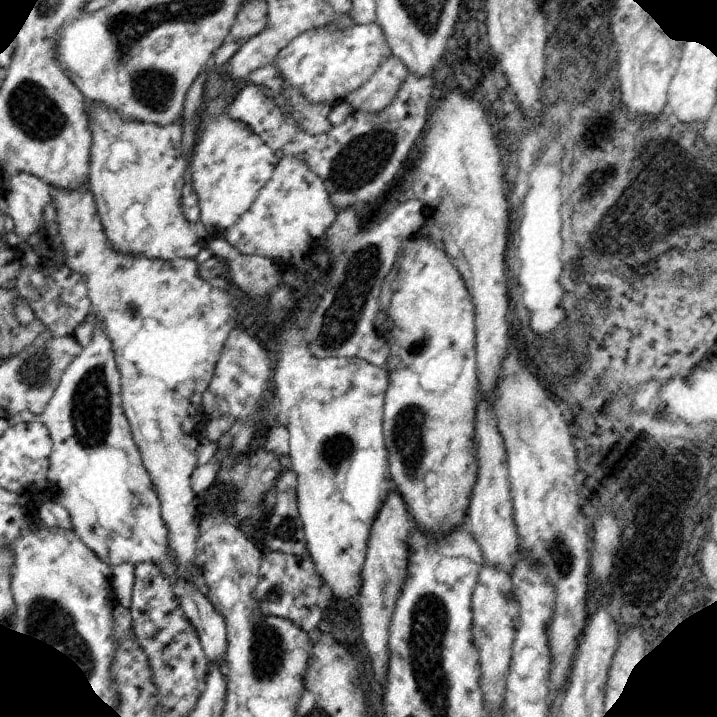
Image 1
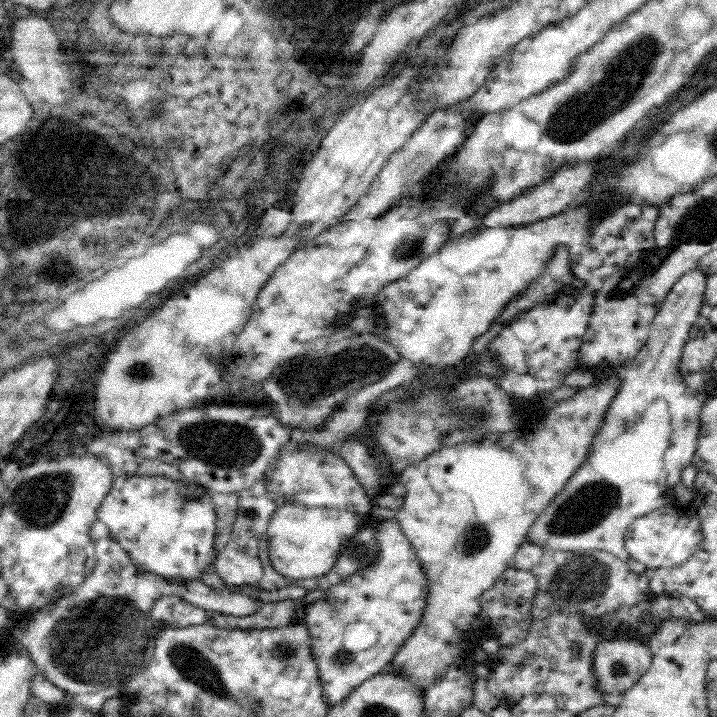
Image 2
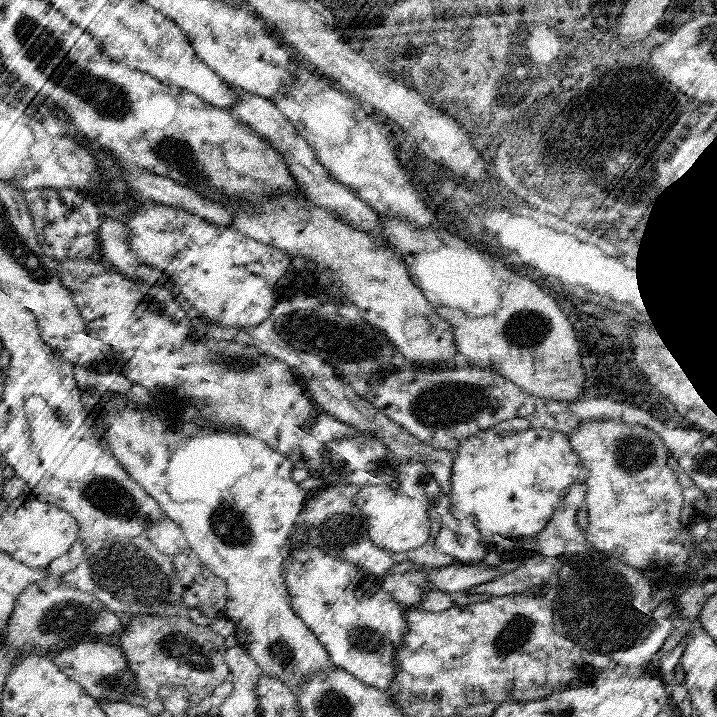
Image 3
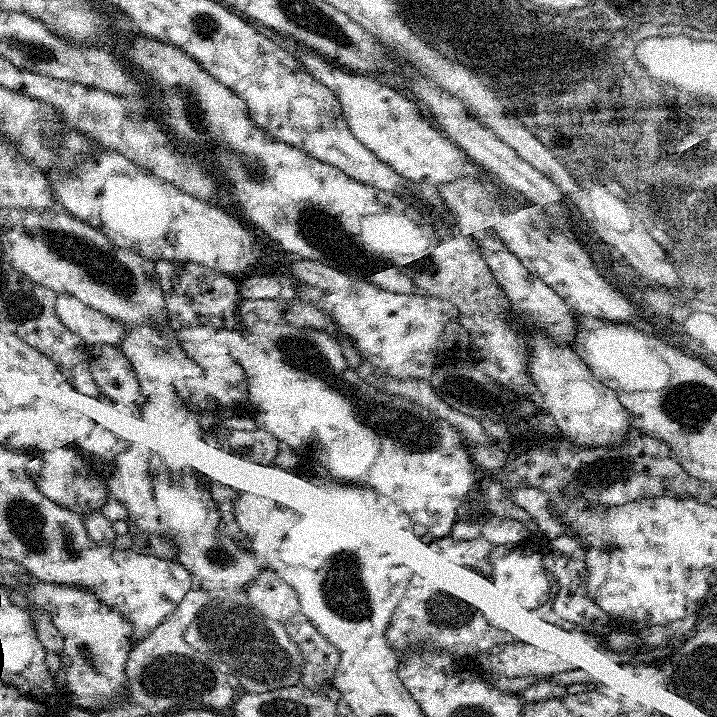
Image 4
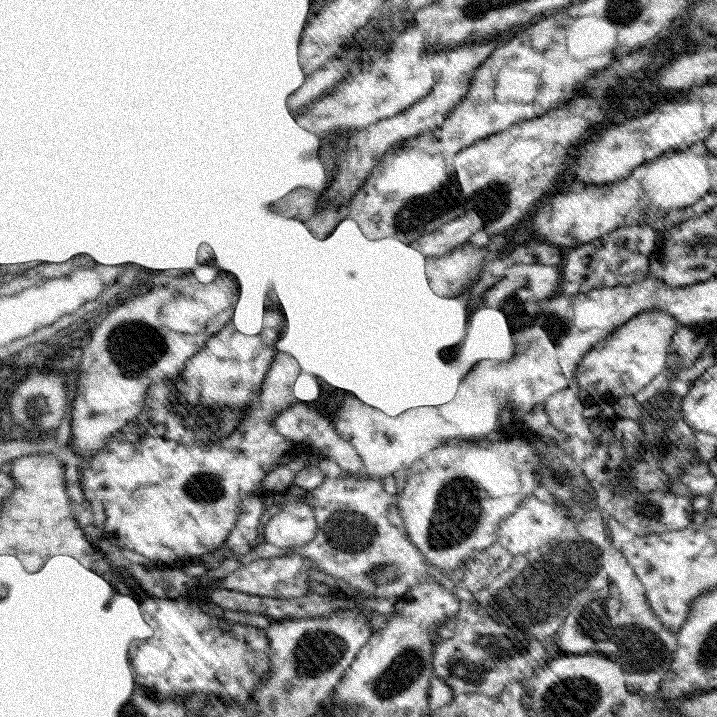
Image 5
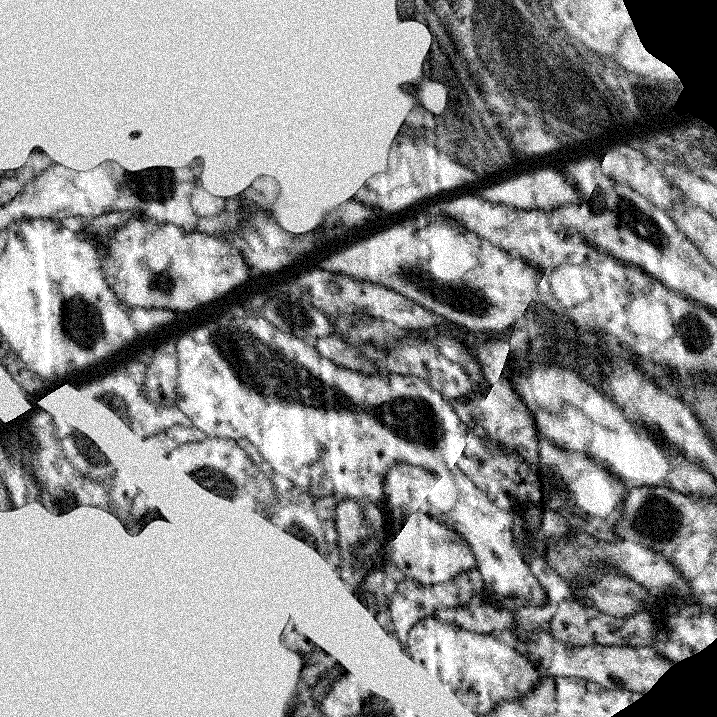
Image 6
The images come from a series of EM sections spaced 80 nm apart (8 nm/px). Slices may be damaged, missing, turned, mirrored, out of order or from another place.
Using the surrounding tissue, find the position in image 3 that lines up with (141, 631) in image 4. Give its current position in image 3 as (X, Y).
(32, 576)

